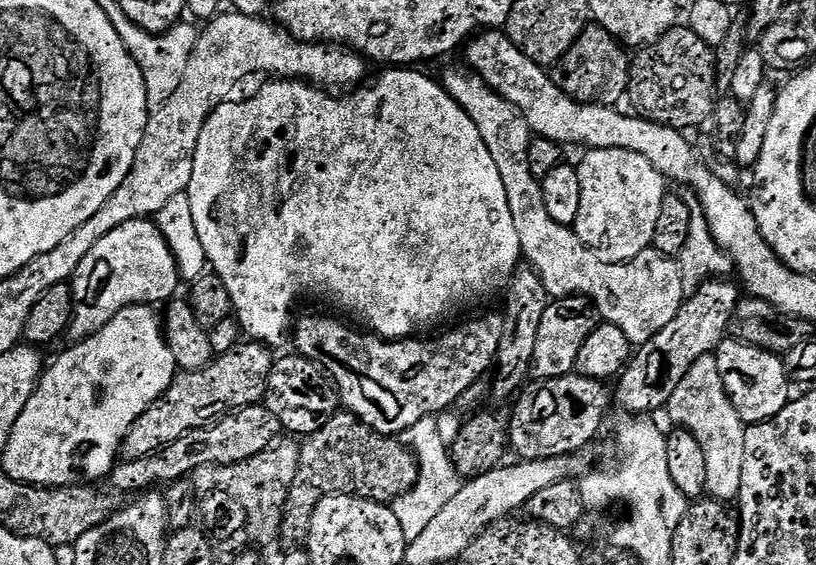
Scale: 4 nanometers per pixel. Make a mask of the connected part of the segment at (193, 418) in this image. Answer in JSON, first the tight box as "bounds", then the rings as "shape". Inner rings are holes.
{"bounds":[124,341,276,461],"shape":[[[261,341],[239,342],[231,347],[225,358],[213,359],[203,369],[177,373],[169,388],[168,402],[159,401],[145,413],[144,421],[129,429],[124,441],[127,454],[125,457],[129,461],[145,459],[179,443],[192,431],[205,427],[207,414],[216,411],[220,406],[239,410],[263,403],[268,394],[268,380],[276,366],[272,352],[273,349]],[[237,353],[246,355],[237,356]]]}

